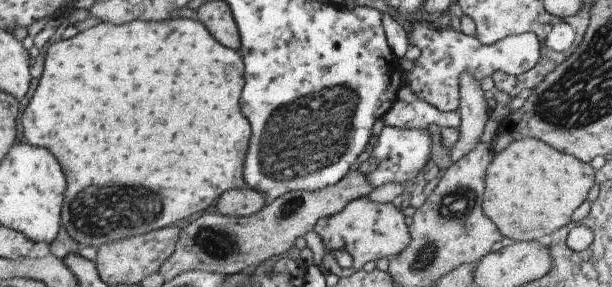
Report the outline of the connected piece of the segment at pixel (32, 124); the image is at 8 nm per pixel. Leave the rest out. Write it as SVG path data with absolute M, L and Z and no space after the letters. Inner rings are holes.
M172 17L163 21L136 19L122 23L120 26L110 21L102 21L88 30L80 31L72 38L62 39L50 45L39 84L21 114L22 128L24 128L22 134L28 143L39 147L44 146L50 150L58 158L66 174L68 186L65 190L64 208L60 220L70 238L97 249L107 241L120 240L169 227L178 220L186 220L196 212L204 212L206 208L216 204L222 192L230 188L248 188L243 170L249 147L250 124L240 112L240 92L244 83L245 64L242 55L233 48L220 44L207 31L202 21L192 20L192 18Z

